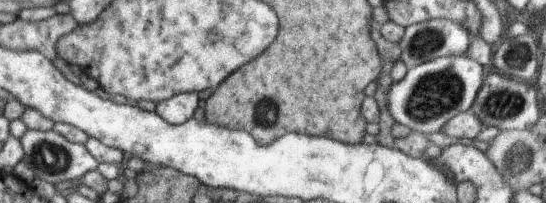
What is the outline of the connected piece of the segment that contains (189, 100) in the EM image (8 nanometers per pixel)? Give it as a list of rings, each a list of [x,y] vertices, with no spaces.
[[[182,93],[156,105],[158,113],[164,121],[170,124],[182,124],[195,116],[199,107],[199,93]]]

